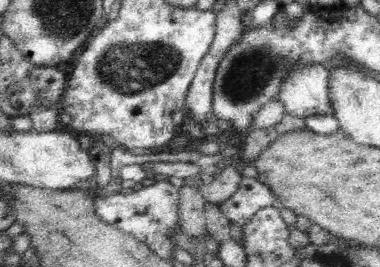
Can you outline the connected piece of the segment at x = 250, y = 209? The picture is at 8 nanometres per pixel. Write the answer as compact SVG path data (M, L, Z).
M242 176L240 188L228 200L218 203L218 207L230 222L241 227L248 224L258 211L271 207L279 210L287 227L297 227L297 214L282 205L264 183L252 177Z

